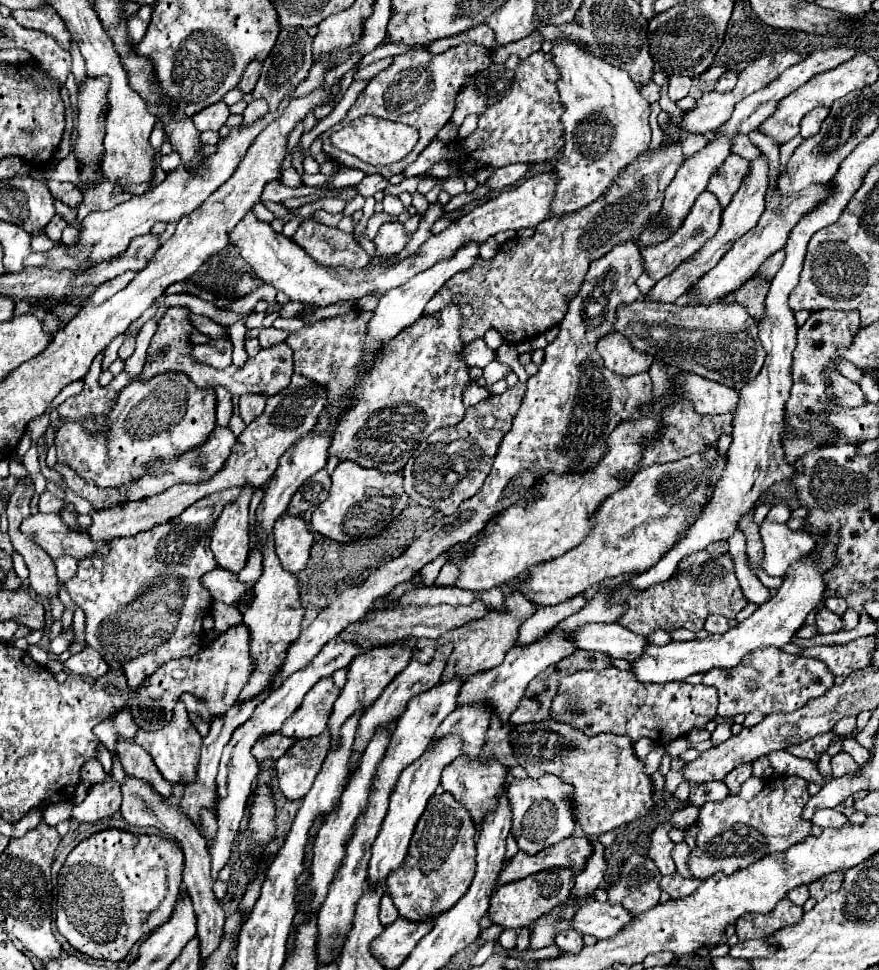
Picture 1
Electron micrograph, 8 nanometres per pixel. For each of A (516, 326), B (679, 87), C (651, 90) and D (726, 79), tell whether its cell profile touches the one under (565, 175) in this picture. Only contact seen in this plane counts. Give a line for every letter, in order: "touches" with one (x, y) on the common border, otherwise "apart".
A: touches (603, 194)
B: apart
C: touches (642, 95)
D: apart

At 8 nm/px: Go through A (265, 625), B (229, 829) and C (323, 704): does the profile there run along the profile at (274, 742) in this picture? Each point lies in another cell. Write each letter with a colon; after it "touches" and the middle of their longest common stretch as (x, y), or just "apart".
A: apart
B: touches (259, 740)
C: touches (287, 736)

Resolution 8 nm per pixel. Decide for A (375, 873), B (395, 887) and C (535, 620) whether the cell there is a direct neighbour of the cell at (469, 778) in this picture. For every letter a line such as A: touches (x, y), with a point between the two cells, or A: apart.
A: touches (447, 766)
B: touches (463, 807)
C: apart

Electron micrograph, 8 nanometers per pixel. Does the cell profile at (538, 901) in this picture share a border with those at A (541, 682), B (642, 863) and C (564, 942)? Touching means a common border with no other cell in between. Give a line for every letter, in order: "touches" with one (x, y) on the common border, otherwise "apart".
A: apart
B: apart
C: apart

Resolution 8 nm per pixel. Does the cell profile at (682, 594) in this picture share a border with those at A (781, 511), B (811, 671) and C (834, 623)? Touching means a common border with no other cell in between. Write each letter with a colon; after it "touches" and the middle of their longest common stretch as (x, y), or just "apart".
A: apart
B: apart
C: apart

